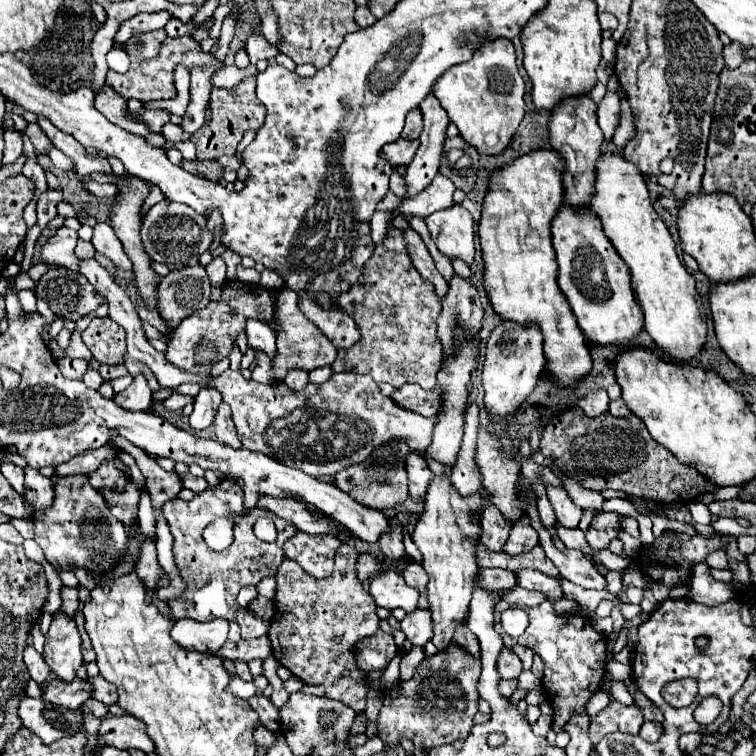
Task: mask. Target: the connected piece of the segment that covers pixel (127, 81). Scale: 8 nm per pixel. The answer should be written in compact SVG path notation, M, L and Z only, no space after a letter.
M179 36L179 38L165 38L161 44L161 52L159 56L155 56L153 60L145 60L141 64L131 64L131 68L125 74L117 74L117 72L109 72L107 74L107 86L111 86L115 92L119 92L121 96L129 98L137 98L141 102L153 102L159 98L175 98L177 90L173 84L173 70L177 64L185 64L187 68L191 66L199 66L199 64L215 64L215 66L223 66L221 62L217 62L211 54L203 52L199 48L199 44L191 38L191 36Z

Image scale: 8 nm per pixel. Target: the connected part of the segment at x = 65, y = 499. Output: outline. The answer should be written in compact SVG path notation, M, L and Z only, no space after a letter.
M85 474L65 476L55 484L55 500L49 510L33 514L35 542L55 568L81 566L87 572L109 568L127 542L125 526L113 518L103 496L87 482Z

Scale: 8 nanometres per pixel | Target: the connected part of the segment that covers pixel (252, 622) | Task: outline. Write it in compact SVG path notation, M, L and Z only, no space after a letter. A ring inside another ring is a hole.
M223 478L217 486L209 486L205 492L195 494L193 500L169 500L163 506L163 514L169 522L171 534L173 534L173 554L175 554L175 564L187 582L187 590L181 598L175 598L169 602L171 614L191 614L195 620L213 620L213 618L225 618L225 620L235 620L241 626L241 636L251 640L267 634L269 622L257 618L255 614L249 614L247 608L241 608L237 604L237 594L243 586L247 584L259 584L267 576L275 576L277 568L283 560L283 544L293 538L299 530L285 522L283 518L277 518L271 510L265 508L253 508L247 516L237 520L237 530L235 530L235 540L233 544L223 550L215 552L211 550L205 540L203 540L203 530L217 518L217 516L227 516L231 512L239 512L243 508L243 488L233 482L231 478ZM259 516L267 516L275 522L279 538L275 542L263 542L253 534L253 524Z

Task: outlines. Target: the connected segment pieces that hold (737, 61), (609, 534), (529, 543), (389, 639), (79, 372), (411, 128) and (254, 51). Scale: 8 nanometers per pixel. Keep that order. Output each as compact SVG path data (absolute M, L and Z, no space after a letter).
M731 42L729 46L725 46L725 50L723 50L723 58L725 58L725 66L729 66L729 68L737 68L737 66L741 66L741 62L745 60L745 52L747 48L743 48L743 46L739 46L739 42Z
M599 512L599 514L593 518L589 530L585 532L585 538L587 538L587 542L589 542L589 548L591 548L593 552L607 548L609 542L611 542L613 538L617 538L617 534L619 534L619 530L621 530L621 528L619 528L619 520L621 520L621 518L623 518L623 516L617 514L617 512Z
M523 516L511 530L507 542L505 542L505 554L517 556L537 546L537 532L529 524L529 516Z
M377 630L373 636L363 638L355 646L355 662L363 672L385 670L385 666L397 656L397 646L393 636Z
M69 356L57 360L57 364L59 364L61 374L65 378L69 378L69 380L81 380L83 374L85 374L85 370L89 368L85 360L75 360L75 358L69 358Z
M415 108L415 110L411 110L411 112L407 114L407 122L405 122L405 128L403 128L403 132L401 132L401 138L415 140L415 138L419 138L421 130L423 130L423 116L421 116L421 112Z
M253 30L253 34L249 36L247 40L247 54L251 56L251 62L259 62L260 60L269 61L275 58L279 52L277 52L277 46L273 46L261 30Z

